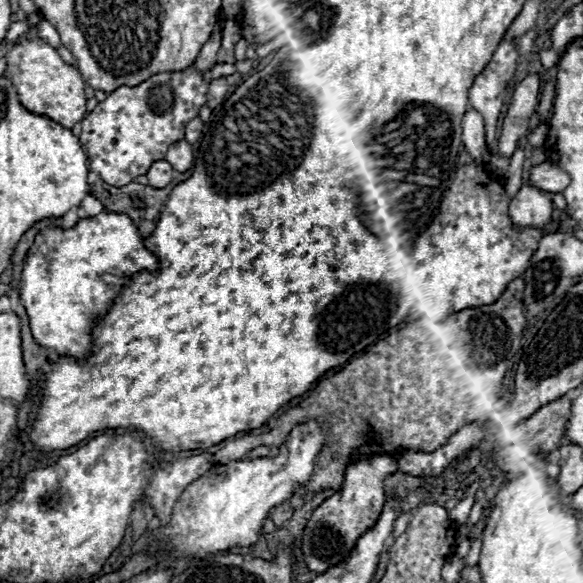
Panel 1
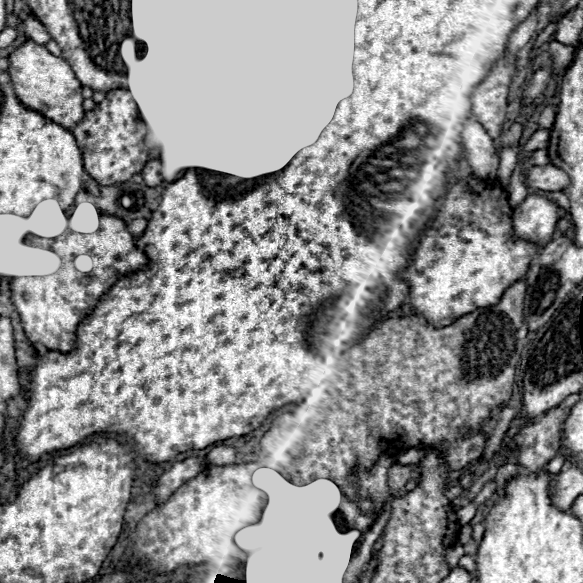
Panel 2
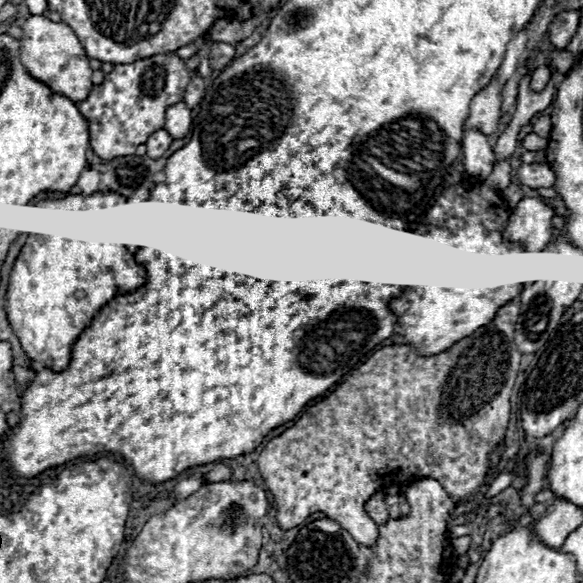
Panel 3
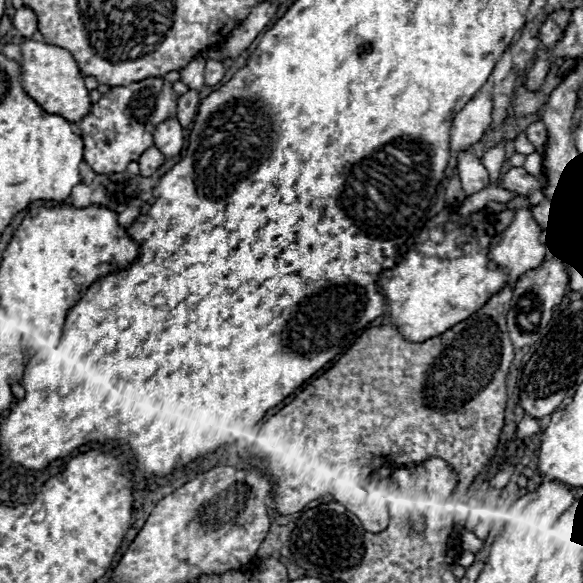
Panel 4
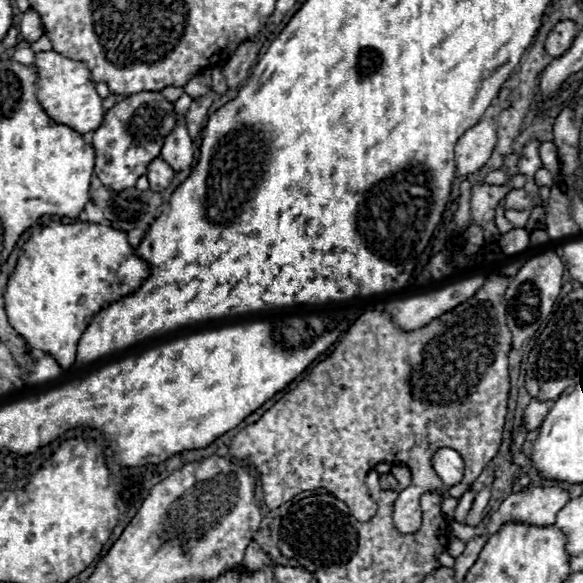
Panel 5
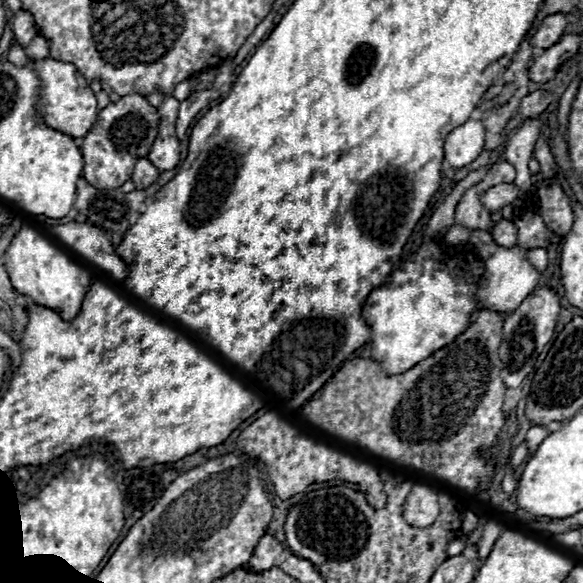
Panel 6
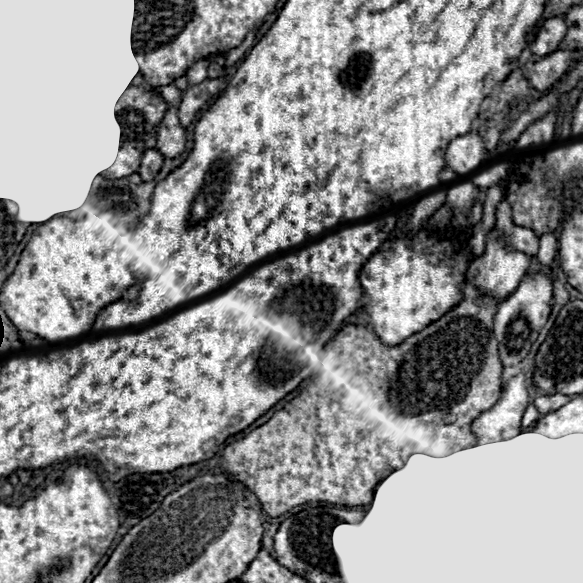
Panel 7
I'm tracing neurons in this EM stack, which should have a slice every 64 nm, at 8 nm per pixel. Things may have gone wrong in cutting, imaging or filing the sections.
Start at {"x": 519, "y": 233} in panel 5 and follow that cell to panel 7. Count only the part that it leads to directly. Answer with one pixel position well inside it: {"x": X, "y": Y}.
{"x": 515, "y": 237}

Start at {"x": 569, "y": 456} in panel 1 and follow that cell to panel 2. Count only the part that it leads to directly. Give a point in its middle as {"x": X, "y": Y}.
{"x": 572, "y": 482}

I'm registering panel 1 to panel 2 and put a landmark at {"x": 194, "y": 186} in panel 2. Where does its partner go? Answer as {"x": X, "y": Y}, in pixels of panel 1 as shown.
{"x": 200, "y": 186}

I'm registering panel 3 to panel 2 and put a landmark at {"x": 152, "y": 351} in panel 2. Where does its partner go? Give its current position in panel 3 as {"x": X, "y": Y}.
{"x": 153, "y": 369}

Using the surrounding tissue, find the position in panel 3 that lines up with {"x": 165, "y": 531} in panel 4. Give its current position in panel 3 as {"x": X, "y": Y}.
{"x": 158, "y": 546}

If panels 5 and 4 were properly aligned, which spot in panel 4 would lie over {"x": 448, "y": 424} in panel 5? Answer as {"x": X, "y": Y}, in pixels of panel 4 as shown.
{"x": 446, "y": 435}

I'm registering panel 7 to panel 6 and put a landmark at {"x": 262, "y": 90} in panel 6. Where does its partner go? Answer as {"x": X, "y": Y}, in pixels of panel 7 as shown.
{"x": 264, "y": 82}

